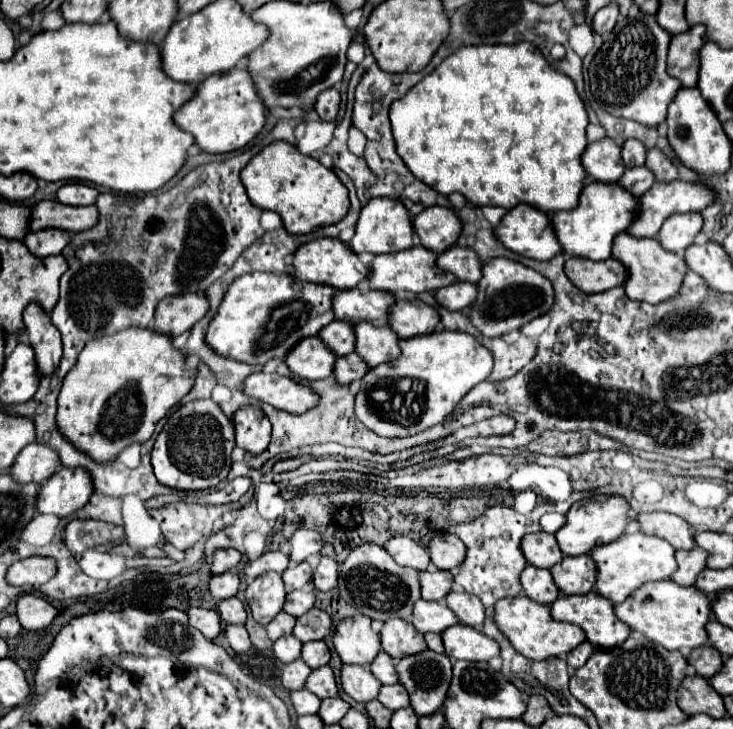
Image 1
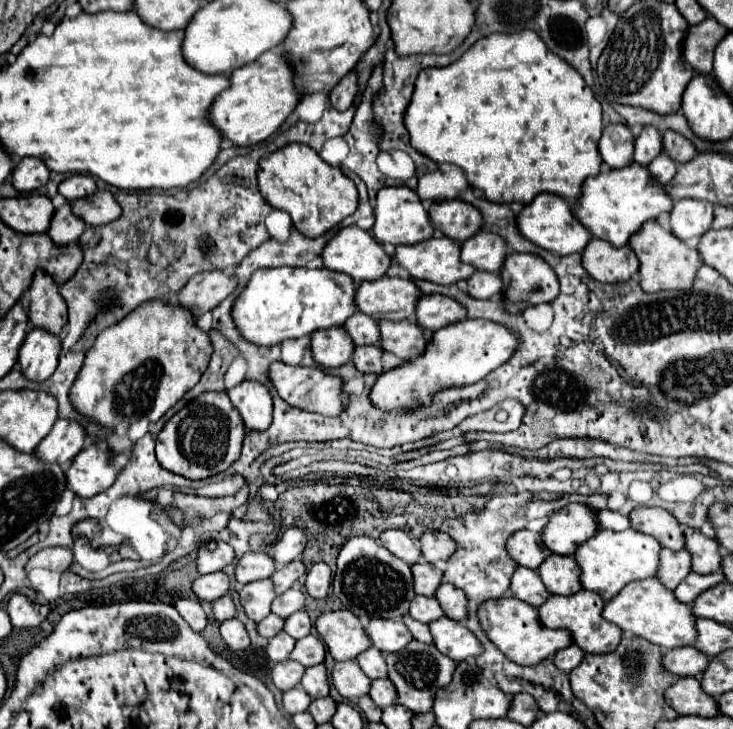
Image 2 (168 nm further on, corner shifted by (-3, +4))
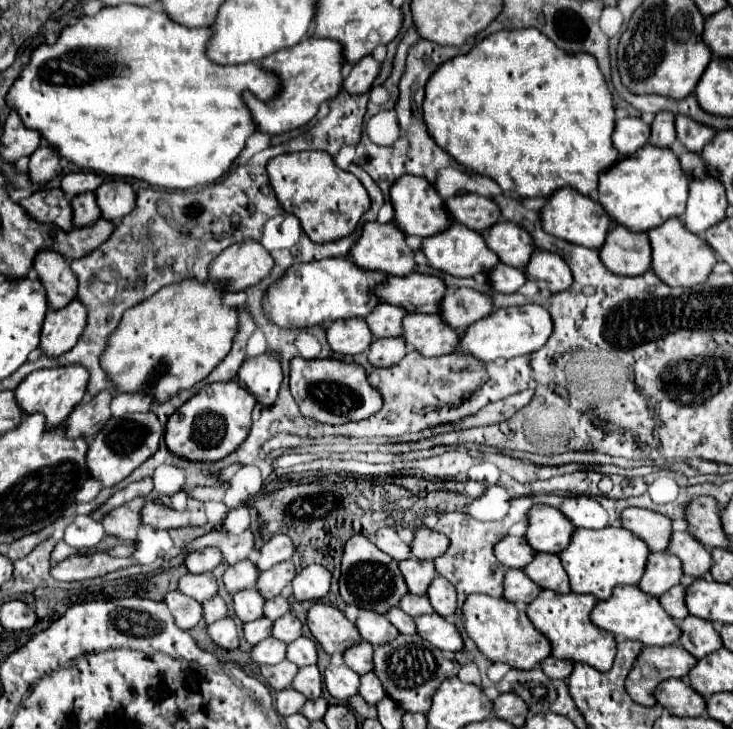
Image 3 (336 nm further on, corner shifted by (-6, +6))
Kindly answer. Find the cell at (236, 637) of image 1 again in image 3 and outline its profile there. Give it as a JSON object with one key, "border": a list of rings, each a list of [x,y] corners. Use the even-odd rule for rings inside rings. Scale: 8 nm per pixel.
{"border":[[[224,617],[212,625],[208,625],[208,635],[212,637],[212,641],[224,649],[236,649],[240,645],[238,639],[238,631],[236,625],[230,617]]]}

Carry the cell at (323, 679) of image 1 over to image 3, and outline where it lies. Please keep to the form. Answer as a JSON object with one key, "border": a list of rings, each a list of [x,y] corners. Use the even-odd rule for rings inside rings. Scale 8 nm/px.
{"border":[[[316,665],[302,667],[296,675],[296,679],[292,681],[292,687],[296,691],[300,691],[302,695],[306,695],[308,699],[318,699],[322,695],[322,675],[320,675],[318,667]]]}

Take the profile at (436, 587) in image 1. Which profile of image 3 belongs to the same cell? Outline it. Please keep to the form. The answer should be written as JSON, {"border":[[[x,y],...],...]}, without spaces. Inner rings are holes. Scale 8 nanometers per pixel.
{"border":[[[416,557],[400,561],[400,571],[406,579],[408,591],[414,595],[426,595],[428,583],[436,577],[436,567],[434,561],[420,561]]]}

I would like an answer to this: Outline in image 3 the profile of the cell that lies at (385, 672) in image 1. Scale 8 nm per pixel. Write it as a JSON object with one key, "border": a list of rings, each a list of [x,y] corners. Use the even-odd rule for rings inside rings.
{"border":[[[362,641],[360,645],[344,651],[344,663],[354,671],[364,669],[364,671],[356,671],[358,675],[364,675],[364,673],[372,671],[372,655],[374,655],[374,647],[370,643]]]}

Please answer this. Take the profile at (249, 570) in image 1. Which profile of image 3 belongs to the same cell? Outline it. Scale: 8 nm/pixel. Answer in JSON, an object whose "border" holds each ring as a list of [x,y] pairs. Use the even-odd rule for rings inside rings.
{"border":[[[242,559],[236,565],[232,565],[232,567],[226,569],[222,581],[224,581],[224,585],[226,585],[226,589],[230,593],[236,593],[240,589],[254,587],[258,575],[260,575],[260,571],[256,571],[254,563],[250,559]]]}

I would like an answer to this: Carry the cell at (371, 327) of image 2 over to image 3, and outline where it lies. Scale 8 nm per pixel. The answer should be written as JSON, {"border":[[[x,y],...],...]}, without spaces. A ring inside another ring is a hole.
{"border":[[[380,303],[376,309],[370,311],[370,315],[364,317],[364,321],[368,323],[368,329],[372,331],[374,339],[400,337],[402,335],[402,317],[404,315],[406,315],[406,311],[402,307]]]}

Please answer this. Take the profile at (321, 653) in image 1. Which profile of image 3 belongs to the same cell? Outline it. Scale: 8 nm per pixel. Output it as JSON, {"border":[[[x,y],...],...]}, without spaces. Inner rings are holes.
{"border":[[[300,637],[296,641],[292,641],[288,645],[288,653],[286,657],[296,663],[298,667],[306,667],[306,665],[314,665],[318,655],[316,655],[316,643],[308,637]]]}

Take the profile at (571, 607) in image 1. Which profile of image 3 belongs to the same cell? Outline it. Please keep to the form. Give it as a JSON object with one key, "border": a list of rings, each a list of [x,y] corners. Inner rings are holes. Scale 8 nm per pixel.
{"border":[[[544,589],[530,605],[528,605],[528,617],[534,623],[538,631],[542,631],[550,643],[552,643],[552,655],[558,659],[572,659],[592,665],[598,671],[608,671],[612,667],[614,655],[616,655],[616,639],[612,633],[598,629],[590,621],[590,613],[596,607],[596,599],[592,595],[576,595],[576,593],[556,593],[550,589]]]}

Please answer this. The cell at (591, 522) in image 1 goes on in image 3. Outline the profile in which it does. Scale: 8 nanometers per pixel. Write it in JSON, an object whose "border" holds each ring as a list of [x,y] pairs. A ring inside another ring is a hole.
{"border":[[[534,505],[528,513],[526,541],[537,552],[558,555],[572,541],[572,531],[576,531],[576,527],[572,527],[556,507]]]}

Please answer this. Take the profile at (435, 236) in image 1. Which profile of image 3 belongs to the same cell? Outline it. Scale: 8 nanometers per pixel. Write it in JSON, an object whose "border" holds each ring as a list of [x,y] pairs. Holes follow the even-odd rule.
{"border":[[[476,193],[448,197],[444,203],[454,221],[468,225],[468,229],[472,229],[476,233],[484,233],[494,223],[500,221],[498,205],[492,199],[476,195]]]}

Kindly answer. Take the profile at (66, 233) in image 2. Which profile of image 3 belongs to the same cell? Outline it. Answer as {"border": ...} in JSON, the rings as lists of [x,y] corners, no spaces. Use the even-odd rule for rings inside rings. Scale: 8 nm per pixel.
{"border":[[[82,193],[76,195],[72,201],[72,223],[74,227],[90,227],[100,219],[100,209],[96,205],[94,193]]]}

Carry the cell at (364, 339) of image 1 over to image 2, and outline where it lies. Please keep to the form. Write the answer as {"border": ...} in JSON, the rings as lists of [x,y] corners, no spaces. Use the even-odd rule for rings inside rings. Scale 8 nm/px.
{"border":[[[381,321],[381,347],[403,361],[423,355],[427,341],[425,329],[415,321]]]}

